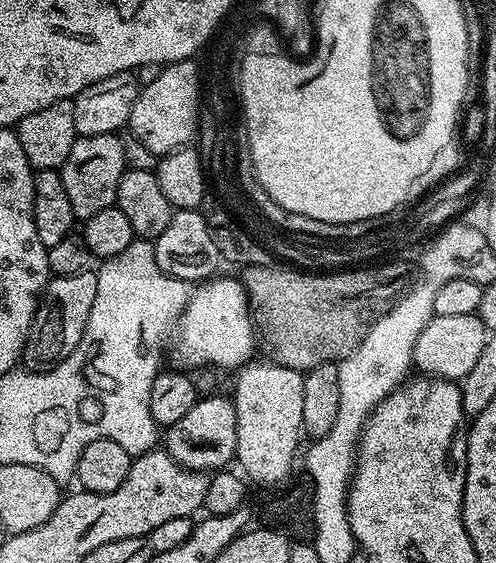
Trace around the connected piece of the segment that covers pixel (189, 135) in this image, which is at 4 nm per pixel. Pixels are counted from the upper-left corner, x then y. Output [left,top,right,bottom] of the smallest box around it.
[129,59,204,158]

